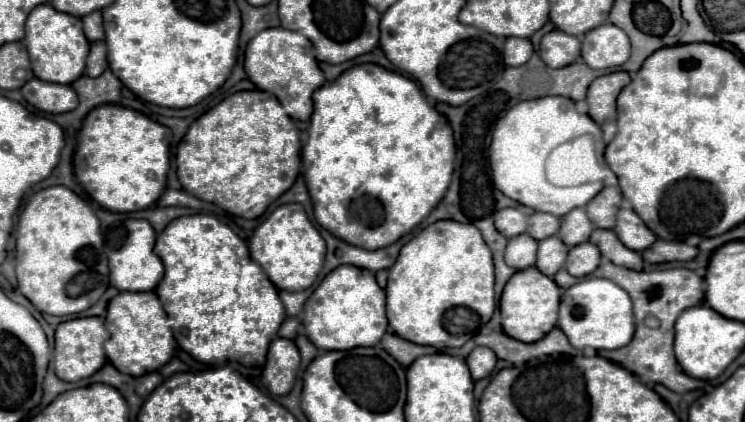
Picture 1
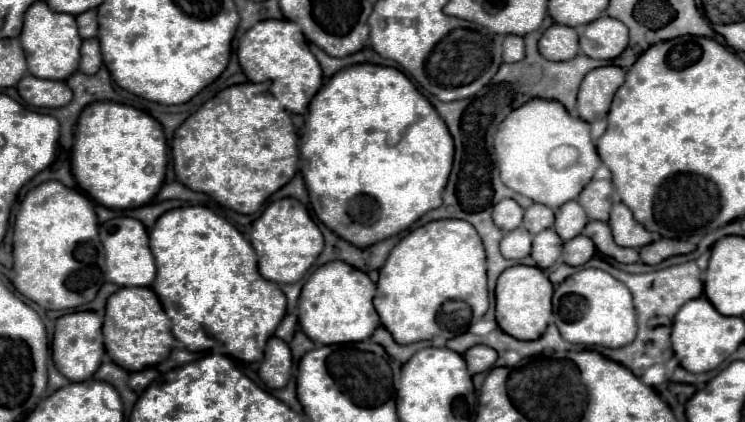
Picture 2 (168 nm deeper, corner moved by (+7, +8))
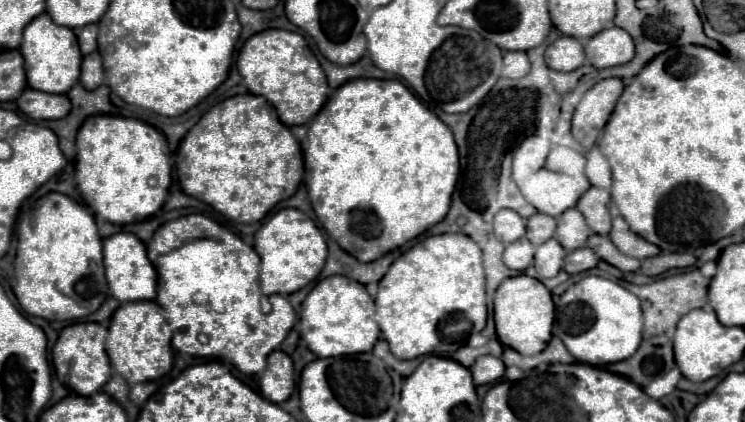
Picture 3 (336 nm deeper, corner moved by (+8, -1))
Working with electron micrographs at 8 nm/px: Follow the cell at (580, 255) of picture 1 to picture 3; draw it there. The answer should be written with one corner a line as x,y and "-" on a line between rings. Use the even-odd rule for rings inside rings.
583,246
581,250
573,250
573,252
569,252
565,256
563,270
569,272
569,274
579,274
579,272
595,268
597,262
599,262
597,254
593,254
593,250
589,250
587,246

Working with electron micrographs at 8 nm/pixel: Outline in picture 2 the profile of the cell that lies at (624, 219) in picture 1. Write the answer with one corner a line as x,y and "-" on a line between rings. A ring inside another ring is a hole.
622,203
612,205
608,225
614,233
614,241
622,247
638,249
638,247
644,247
654,241
652,233
646,231
638,221
634,221
630,209
626,209
626,205
622,205

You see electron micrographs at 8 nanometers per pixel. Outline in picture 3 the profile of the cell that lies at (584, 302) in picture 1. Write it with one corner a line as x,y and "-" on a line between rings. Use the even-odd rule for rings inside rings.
585,276
559,296
553,334
563,340
565,348
579,362
597,366
627,360
639,348
641,332
643,312
639,298
607,278

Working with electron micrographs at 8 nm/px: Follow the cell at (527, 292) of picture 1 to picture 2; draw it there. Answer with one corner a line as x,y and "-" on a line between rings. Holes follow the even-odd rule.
528,265
508,267
498,277
496,283
496,321
500,329
522,341
538,339
546,331
550,313
553,313
553,293
553,284
546,277
546,273
540,271
538,267
528,267

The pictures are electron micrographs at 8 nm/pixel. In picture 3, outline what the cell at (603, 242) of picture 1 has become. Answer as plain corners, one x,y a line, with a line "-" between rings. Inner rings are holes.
591,234
591,236
587,238
587,246
589,246
601,260
605,260
607,264
611,264
611,266
615,266
615,268
619,268
619,270
623,270
623,272
635,272
635,270
641,266
641,262
639,262
637,258
629,258
629,256
621,254
607,236

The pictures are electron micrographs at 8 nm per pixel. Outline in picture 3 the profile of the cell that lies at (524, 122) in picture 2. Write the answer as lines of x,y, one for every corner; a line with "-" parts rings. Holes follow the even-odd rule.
531,134
519,142
513,154
513,172
511,178
515,180
521,194
527,198
529,204
533,204
539,212
549,216
559,216
565,210
573,208
577,204
577,198
589,190
589,180
585,176
585,156
573,148
565,148
559,144
553,144
549,140
539,140
539,136
-
535,144
541,148
535,158

